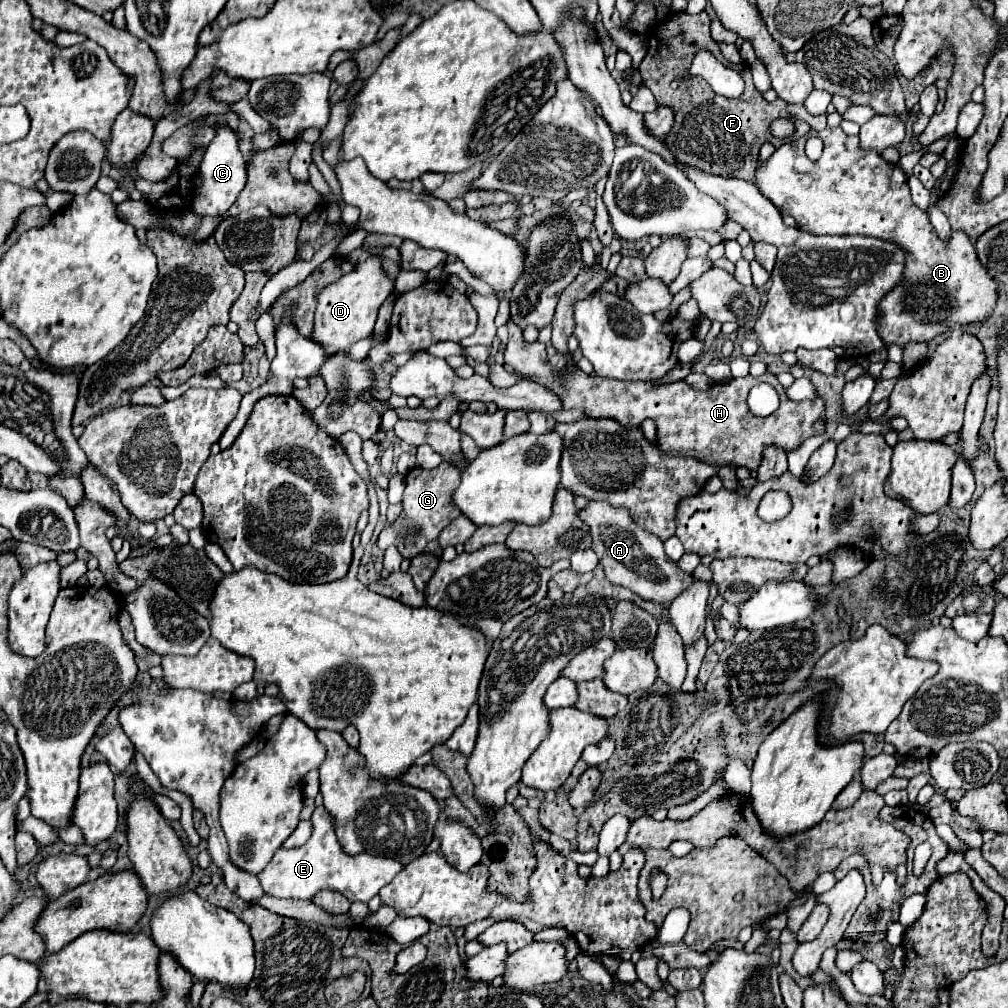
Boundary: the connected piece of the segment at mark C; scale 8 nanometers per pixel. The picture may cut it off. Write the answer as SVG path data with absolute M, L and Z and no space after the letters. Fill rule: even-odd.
M221 125L215 131L217 131L217 135L215 135L213 143L207 147L207 153L205 153L201 169L199 169L199 173L201 173L199 197L195 197L193 205L191 205L197 211L197 215L209 215L209 217L225 215L247 183L245 157L239 151L237 135L227 125Z

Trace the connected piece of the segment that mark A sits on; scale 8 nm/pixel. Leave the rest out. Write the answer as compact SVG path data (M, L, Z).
M589 501L587 507L577 511L577 517L587 523L589 533L593 537L591 549L597 553L599 563L605 569L605 577L613 585L621 585L637 593L639 597L653 601L657 605L669 605L689 583L693 583L693 575L683 573L677 563L673 563L663 549L663 541L657 535L643 531L633 523L629 511L611 507L605 501Z

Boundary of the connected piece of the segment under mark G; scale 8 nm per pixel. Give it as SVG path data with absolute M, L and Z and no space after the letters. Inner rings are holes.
M441 463L434 469L411 469L405 477L405 495L403 495L403 511L399 515L399 519L385 527L379 537L377 537L377 545L381 551L385 551L387 547L395 545L399 549L399 553L405 559L413 559L417 553L421 555L427 547L429 541L437 539L439 533L443 531L445 525L449 525L453 519L457 519L461 515L461 511L457 507L451 505L451 493L455 491L455 487L461 482L460 471L451 467L449 463Z

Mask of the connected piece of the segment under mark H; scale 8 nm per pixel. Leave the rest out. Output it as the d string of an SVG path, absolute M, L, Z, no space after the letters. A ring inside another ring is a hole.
M509 321L507 325L509 325L509 343L505 349L505 363L509 363L517 375L531 379L535 383L541 383L545 389L553 391L561 399L561 405L565 411L581 409L585 413L585 417L613 419L617 423L623 423L623 427L641 427L641 423L645 419L653 419L655 427L657 427L657 443L665 455L683 455L683 457L693 457L693 459L709 463L709 465L747 467L749 471L757 471L757 467L761 465L761 459L763 459L763 451L767 447L777 447L777 449L783 449L785 453L789 453L789 451L801 447L805 439L815 435L815 429L813 429L815 421L819 421L819 419L825 421L825 401L821 397L817 397L813 401L791 401L791 399L787 399L783 385L769 371L761 377L747 375L747 377L739 377L739 379L729 379L725 383L713 383L707 391L695 391L685 381L653 385L653 383L641 383L641 381L627 381L625 383L625 381L617 381L617 379L589 377L579 367L573 367L569 373L563 373L563 371L553 371L553 367L549 365L545 343L527 345L521 339L521 329L513 321ZM757 383L769 383L771 387L775 387L775 391L781 397L779 409L769 417L755 417L749 411L747 395L749 395L751 387Z

